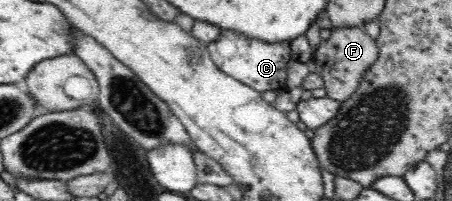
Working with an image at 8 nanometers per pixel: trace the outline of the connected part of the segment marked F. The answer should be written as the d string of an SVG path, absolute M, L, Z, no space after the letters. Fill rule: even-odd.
M332 26L328 39L321 39L313 52L311 68L321 74L325 80L326 96L342 104L359 85L362 73L375 61L375 52L379 51L375 40L367 35L361 26Z

